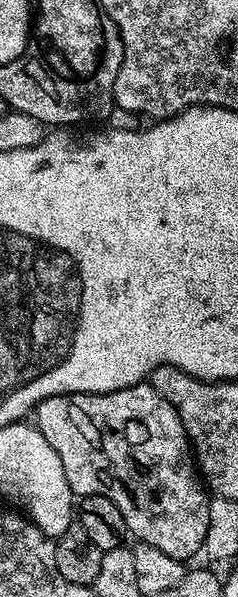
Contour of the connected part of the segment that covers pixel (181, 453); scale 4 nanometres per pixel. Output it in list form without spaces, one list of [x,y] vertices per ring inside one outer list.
[[[138,384],[116,390],[110,394],[60,394],[59,396],[51,396],[37,405],[35,417],[37,417],[35,419],[37,430],[45,437],[47,444],[51,444],[51,448],[55,448],[55,452],[59,452],[59,460],[63,460],[63,472],[67,472],[67,484],[71,484],[74,495],[98,494],[99,496],[107,496],[115,504],[115,508],[119,508],[119,512],[123,512],[126,531],[130,535],[133,533],[137,542],[151,544],[151,548],[159,548],[159,552],[167,552],[167,556],[190,560],[189,558],[202,553],[201,545],[207,536],[207,508],[209,507],[210,495],[207,493],[206,483],[195,465],[195,458],[191,453],[189,444],[189,435],[185,433],[183,424],[177,415],[177,409],[171,404],[167,404],[167,400],[163,400],[163,396],[159,396],[159,392],[155,392],[152,386]]]

